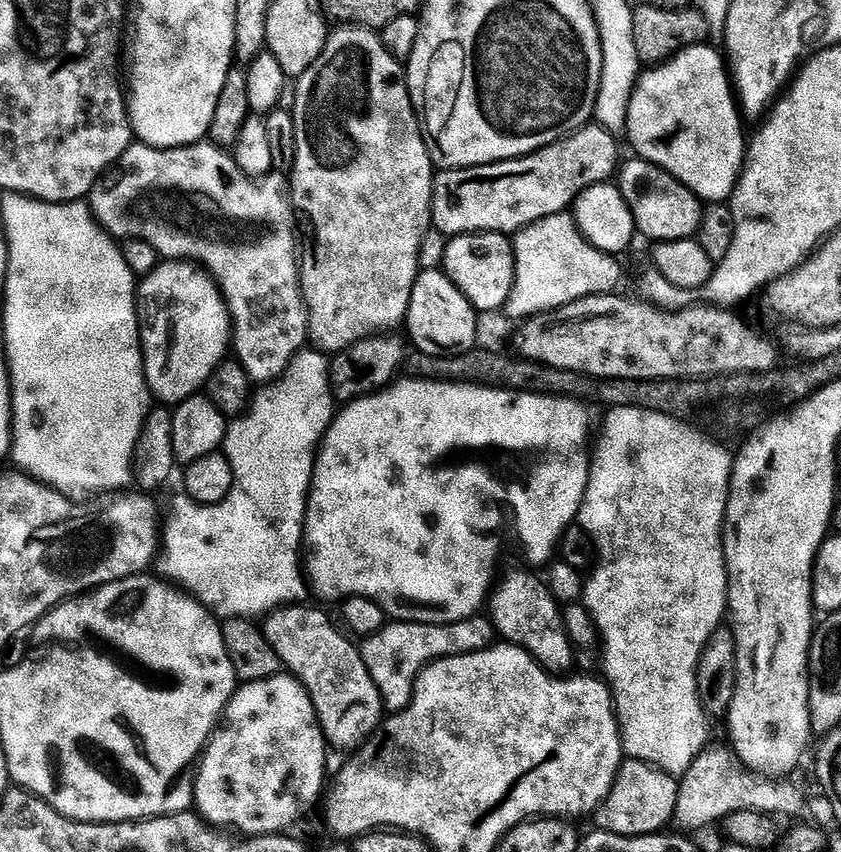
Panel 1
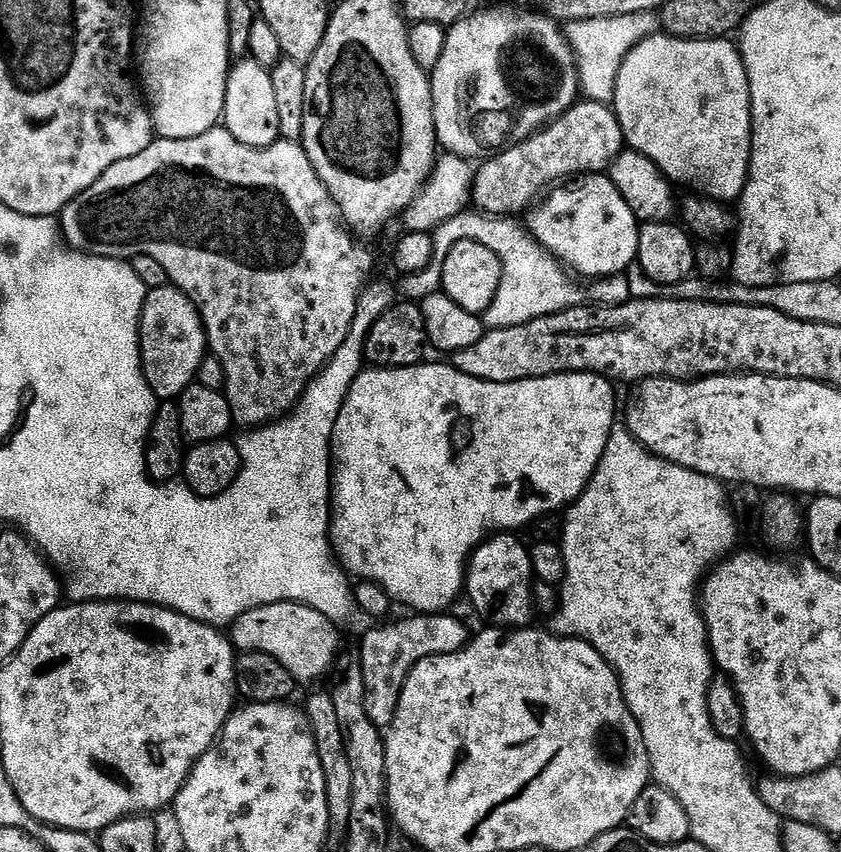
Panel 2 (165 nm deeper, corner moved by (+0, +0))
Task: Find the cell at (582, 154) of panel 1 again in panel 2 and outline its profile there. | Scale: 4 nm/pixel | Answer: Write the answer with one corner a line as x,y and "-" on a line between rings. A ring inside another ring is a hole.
578,102
532,139
483,161
475,169
470,196
481,213
488,213
493,218
512,218
520,214
516,212
527,213
540,195
543,197
561,182
607,173
625,148
620,119
609,105

